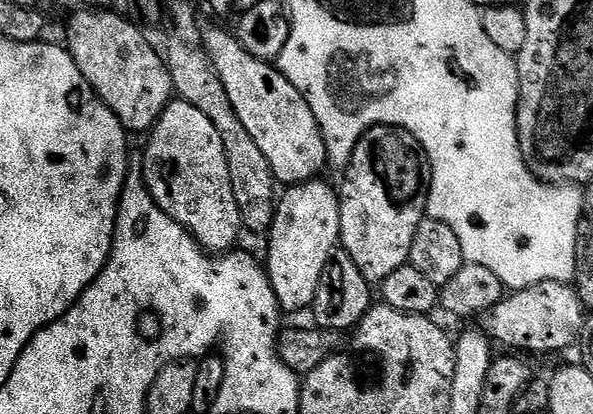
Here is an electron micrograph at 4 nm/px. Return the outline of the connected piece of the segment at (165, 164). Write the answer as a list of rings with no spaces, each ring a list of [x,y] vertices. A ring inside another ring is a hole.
[[[173,99],[161,111],[147,139],[141,181],[157,207],[174,219],[204,250],[215,255],[230,250],[239,237],[241,218],[229,179],[229,167],[225,163],[225,147],[217,127],[213,127],[193,103]]]

